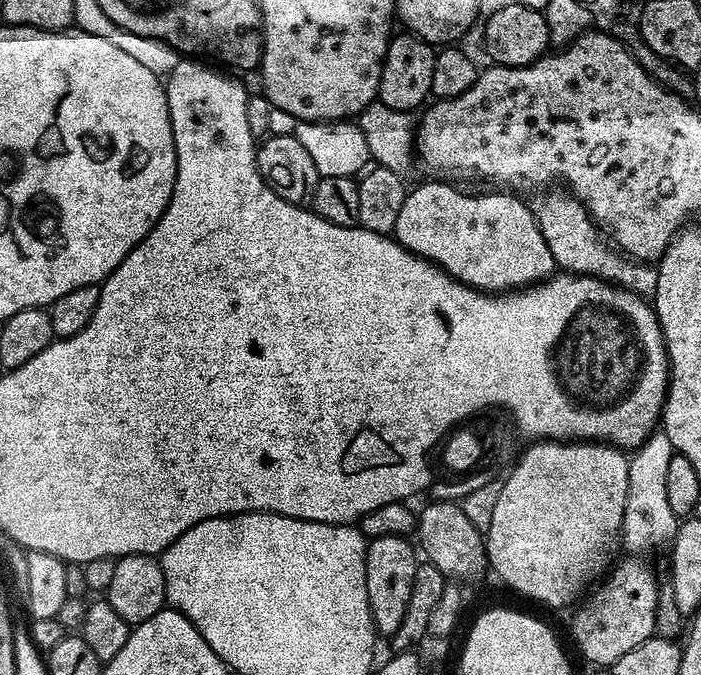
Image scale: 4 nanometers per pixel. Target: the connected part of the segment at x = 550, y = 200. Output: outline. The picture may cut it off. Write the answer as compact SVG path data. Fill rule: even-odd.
M571 194L564 196L544 196L534 204L538 230L554 254L557 269L574 276L596 276L619 287L629 288L639 296L652 298L656 295L658 274L651 263L633 260L621 254L605 237L591 214L583 204Z

